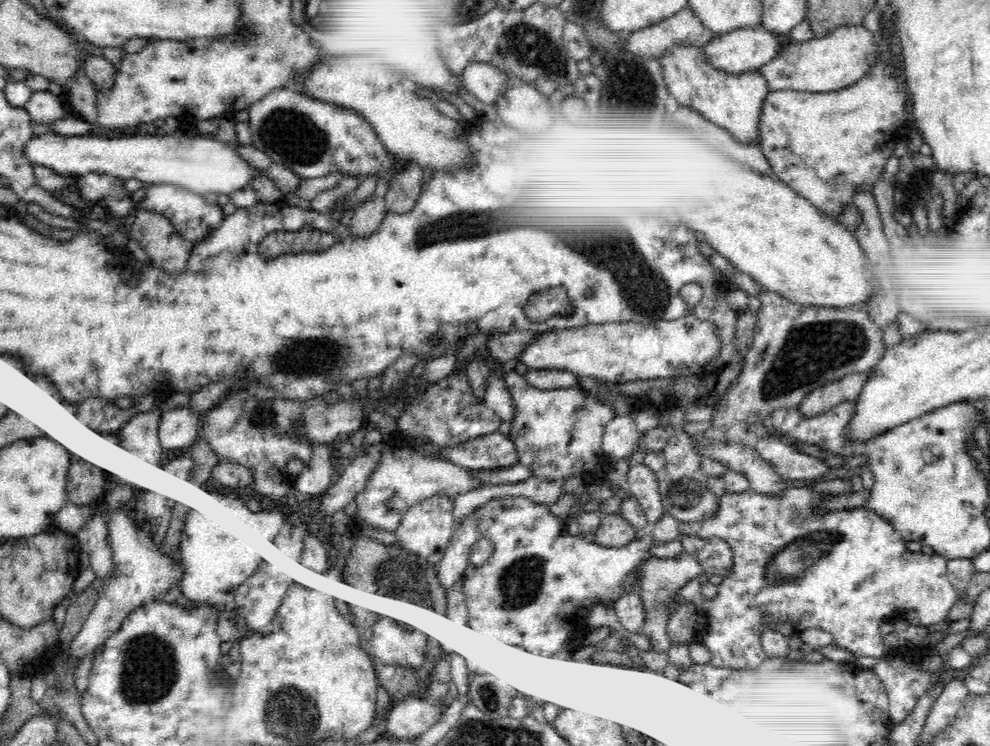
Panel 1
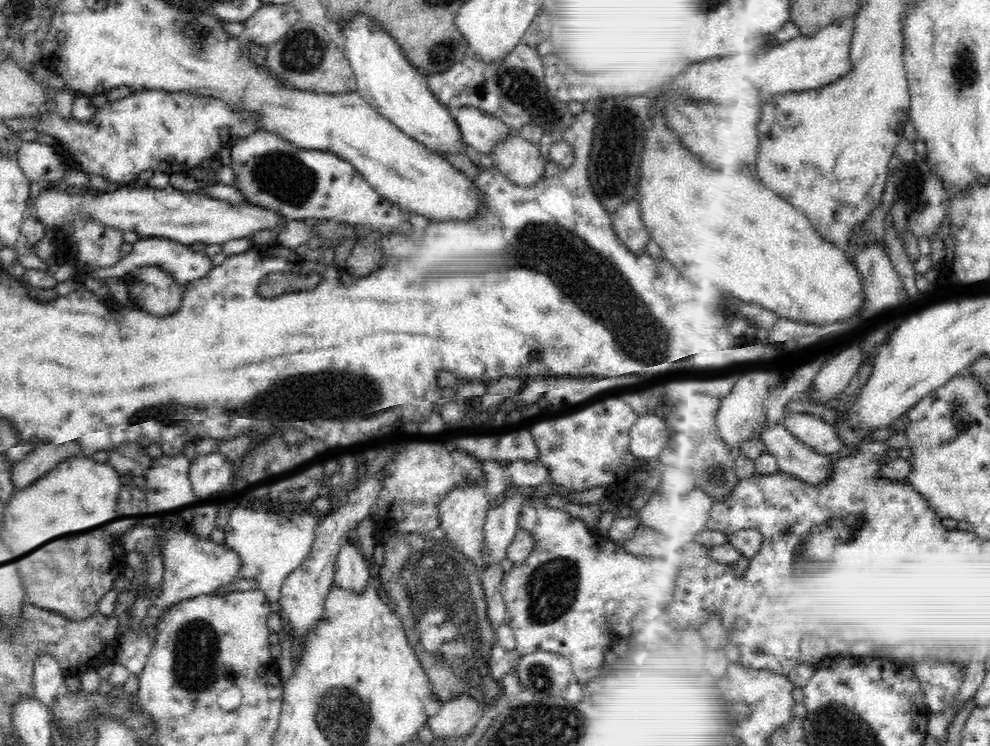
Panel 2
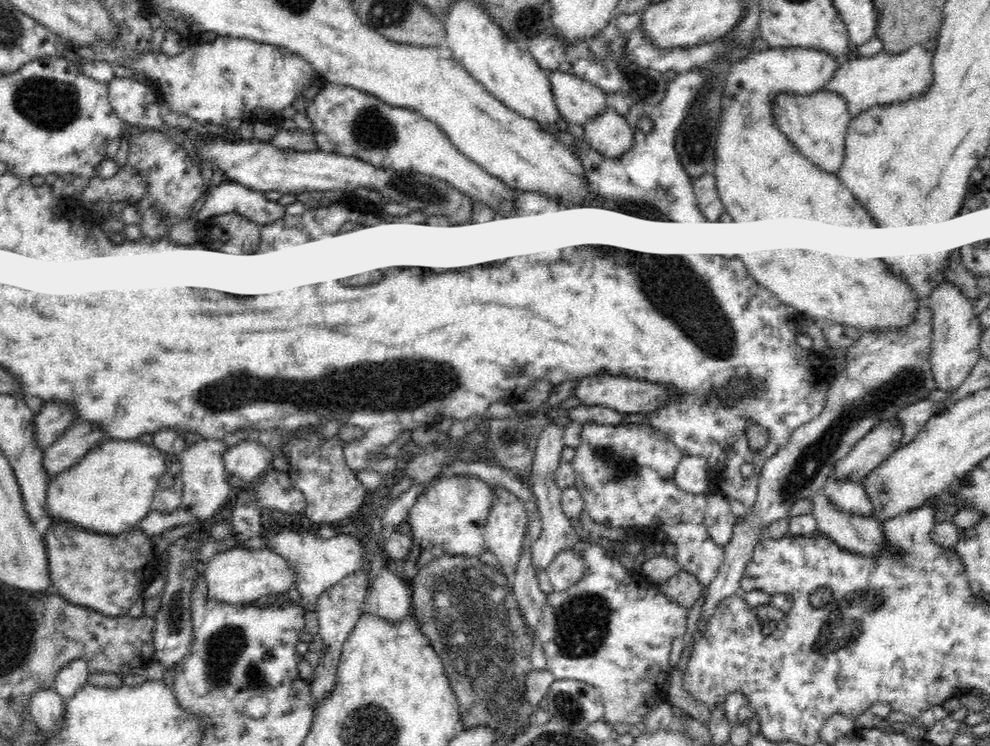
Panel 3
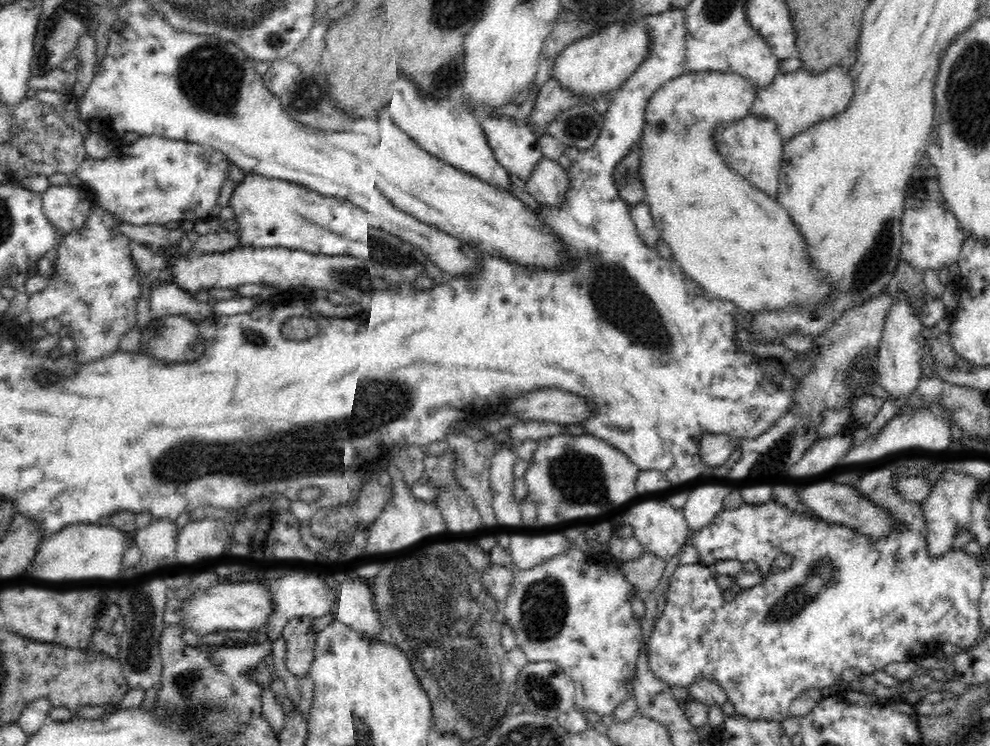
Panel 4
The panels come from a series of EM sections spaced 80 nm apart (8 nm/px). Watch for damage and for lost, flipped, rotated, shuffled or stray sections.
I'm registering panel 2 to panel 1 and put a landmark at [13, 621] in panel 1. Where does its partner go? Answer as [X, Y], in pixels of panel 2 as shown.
[63, 621]

